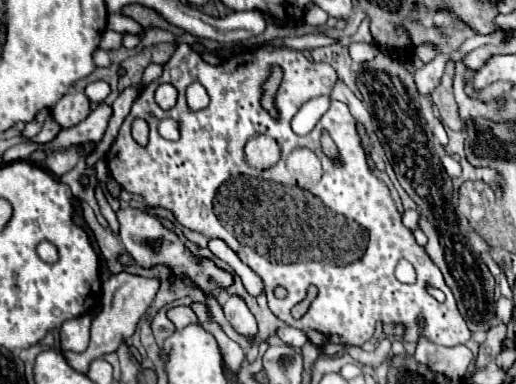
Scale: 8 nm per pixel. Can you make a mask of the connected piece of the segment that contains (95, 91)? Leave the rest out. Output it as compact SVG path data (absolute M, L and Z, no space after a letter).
M98 80L98 82L90 82L84 92L86 92L86 96L88 96L92 102L98 102L98 104L100 104L100 102L110 94L110 86L108 86L106 82Z

